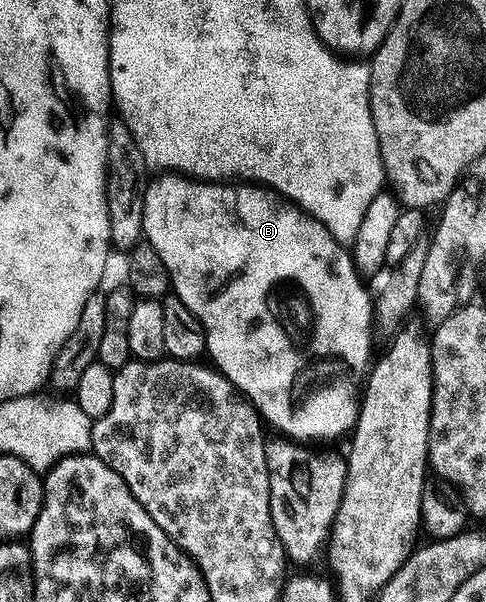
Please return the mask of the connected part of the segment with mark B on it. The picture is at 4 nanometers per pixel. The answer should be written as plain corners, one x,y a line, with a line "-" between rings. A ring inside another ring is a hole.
166,171
154,182
151,180
144,189
144,239
156,249
161,262
170,276
170,286
173,296
178,297
202,320
206,329
206,353
209,360
217,367
223,377
237,387
239,393
258,411
267,426
275,425
278,433
293,439
298,443
313,442
313,437
338,437
341,433
349,434
358,423
360,408
356,398
360,386
368,373
370,361
370,333
372,334
372,293
362,286
363,278
354,268
354,258
348,252
347,246
340,244
323,225
293,201
289,201
280,193
261,183
219,183
203,181
190,175
179,175
174,171
-
310,357
330,357
322,361
311,373
306,373
306,364
-
330,381
330,409
298,409
302,405
302,393
313,385
326,385

